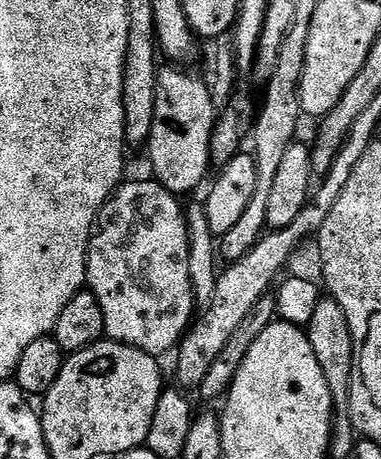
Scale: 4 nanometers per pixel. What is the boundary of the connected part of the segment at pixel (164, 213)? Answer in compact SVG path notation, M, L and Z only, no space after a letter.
M156 178L122 182L101 207L89 239L85 282L103 309L106 336L154 357L170 354L194 322L189 230L181 203Z

